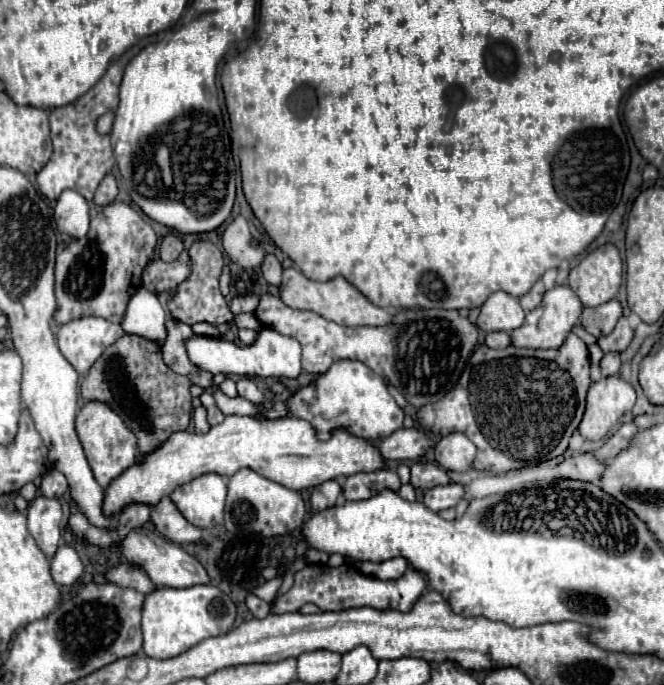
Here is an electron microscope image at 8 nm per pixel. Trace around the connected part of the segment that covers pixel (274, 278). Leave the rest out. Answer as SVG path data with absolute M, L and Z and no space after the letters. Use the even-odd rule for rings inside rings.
M269 253L269 255L263 257L261 273L263 273L263 277L267 279L267 283L271 283L271 285L279 285L279 283L281 283L281 273L283 273L283 269L281 269L281 263L277 261L277 257L275 257L273 253Z

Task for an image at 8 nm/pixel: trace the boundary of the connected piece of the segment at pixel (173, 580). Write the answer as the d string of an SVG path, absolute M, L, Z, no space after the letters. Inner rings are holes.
M135 529L135 531L131 531L127 535L127 539L119 545L119 549L123 551L123 555L131 563L139 565L157 587L175 587L175 589L181 589L181 587L193 587L193 585L209 583L207 571L201 567L201 563L195 557L191 557L179 545L163 539L161 535L157 535L153 531L147 531L147 529Z

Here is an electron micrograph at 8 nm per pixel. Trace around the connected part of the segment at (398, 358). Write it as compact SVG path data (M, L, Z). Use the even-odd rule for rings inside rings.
M263 293L263 295L259 295L259 305L257 305L255 317L261 327L295 337L301 343L303 371L321 375L337 359L357 359L357 361L365 363L367 367L371 367L379 377L387 379L413 407L423 407L427 403L435 403L443 395L447 395L453 389L453 385L457 383L465 363L469 361L469 355L473 353L473 349L477 345L477 327L467 317L461 317L459 311L455 311L455 309L451 309L451 311L445 311L445 309L403 309L385 327L347 327L347 325L327 321L325 317L321 317L319 313L313 313L313 311L291 309L279 297L275 297L271 293Z

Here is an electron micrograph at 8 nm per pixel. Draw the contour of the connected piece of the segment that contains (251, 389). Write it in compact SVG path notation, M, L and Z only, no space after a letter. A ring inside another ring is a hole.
M243 377L236 383L238 395L253 404L262 404L265 408L272 408L273 402L260 391L252 378Z

